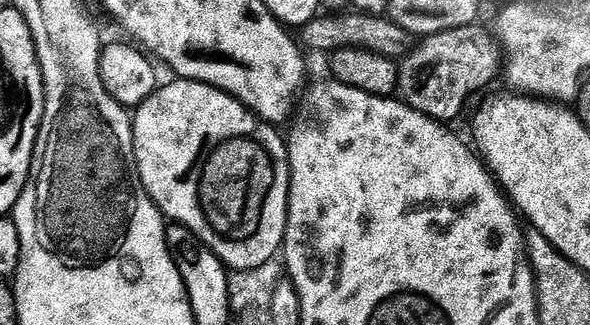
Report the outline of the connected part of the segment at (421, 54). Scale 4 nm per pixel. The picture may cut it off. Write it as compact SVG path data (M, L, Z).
M478 26L468 28L448 28L446 32L436 32L434 36L426 36L410 56L400 61L397 73L399 82L397 91L401 103L413 108L423 115L438 122L450 122L465 108L465 103L476 94L480 88L485 88L497 76L497 71L503 68L503 48L492 35L488 36Z

